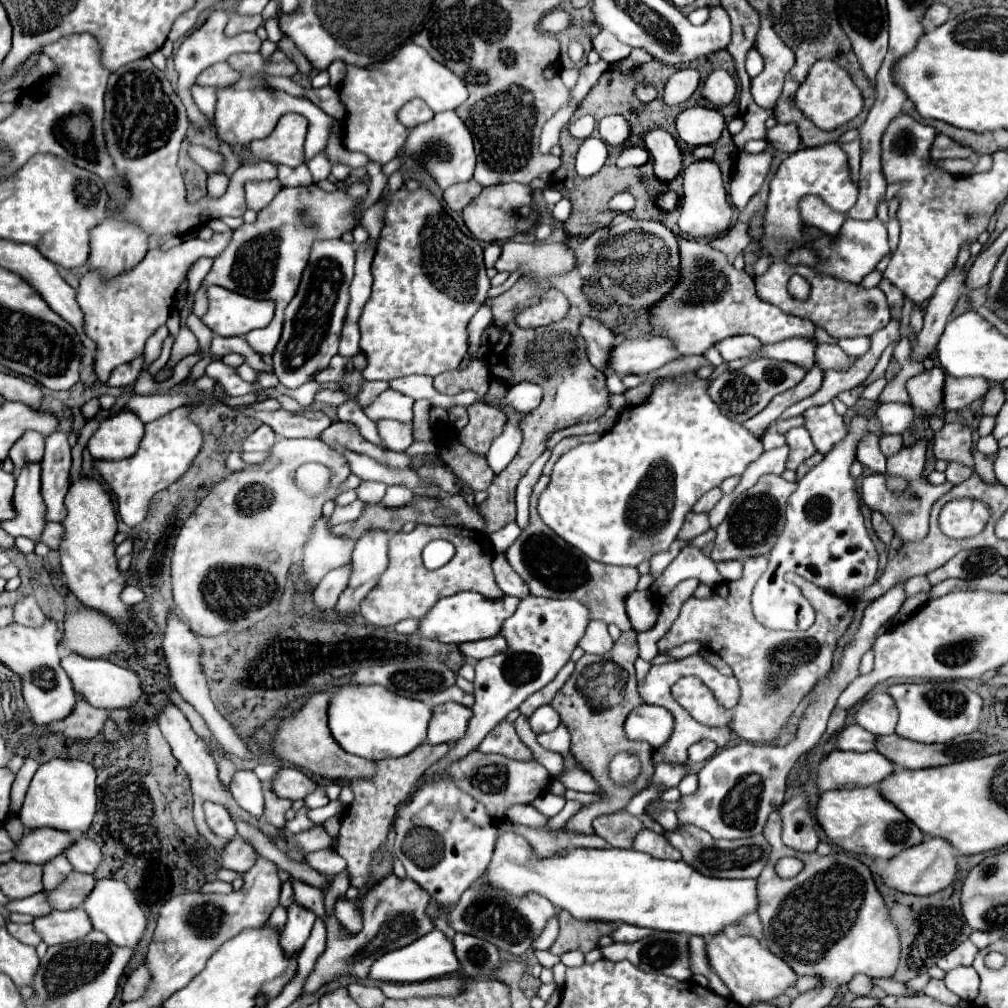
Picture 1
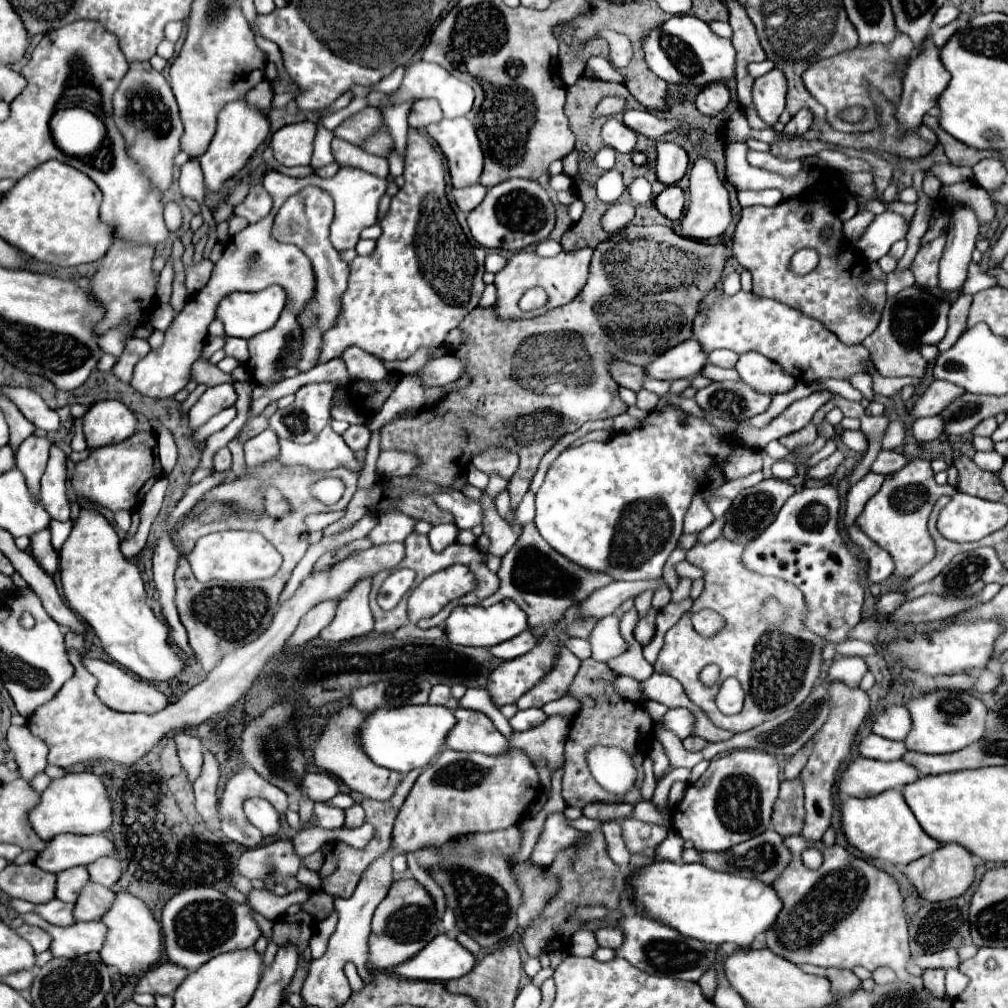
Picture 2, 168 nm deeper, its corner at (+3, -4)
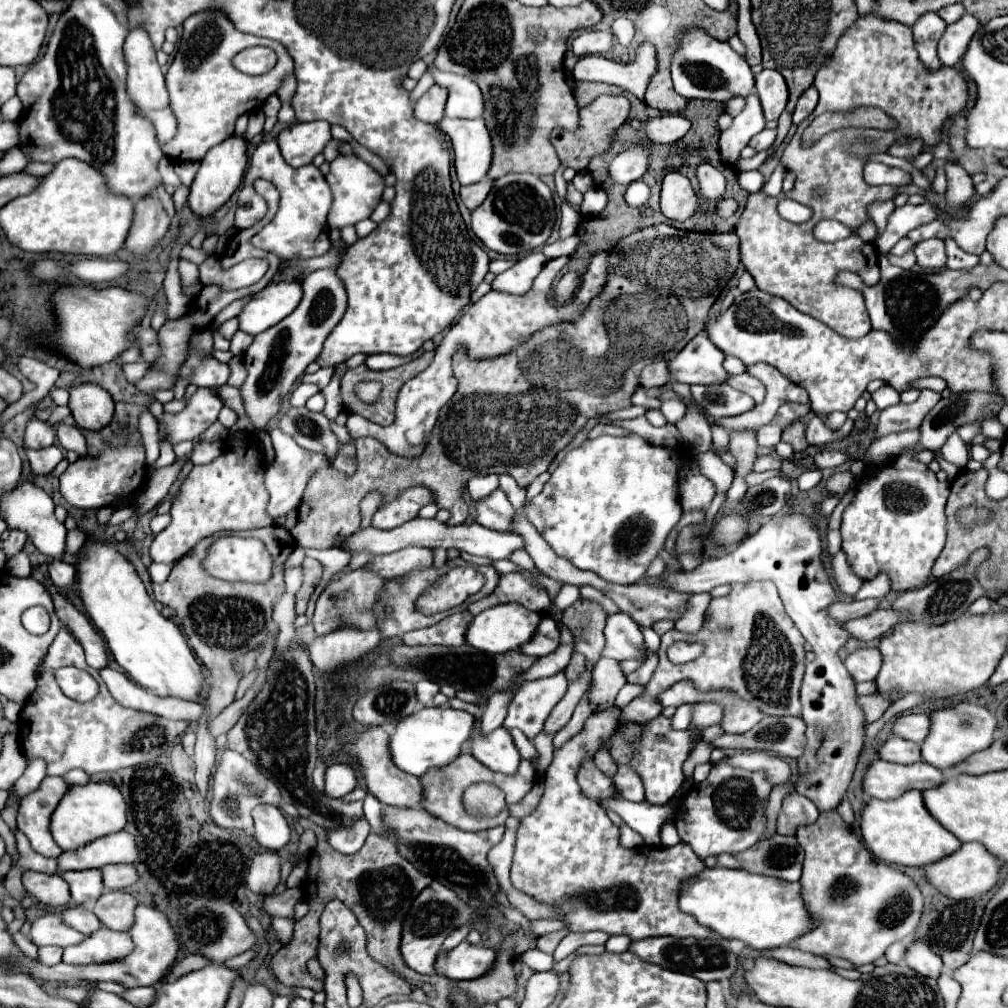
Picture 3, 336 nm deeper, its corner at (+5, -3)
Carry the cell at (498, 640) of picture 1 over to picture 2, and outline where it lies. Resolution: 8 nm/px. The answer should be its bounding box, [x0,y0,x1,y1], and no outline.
[489,630,539,660]

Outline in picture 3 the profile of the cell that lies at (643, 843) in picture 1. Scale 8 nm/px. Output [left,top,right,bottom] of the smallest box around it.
[661,823,679,845]

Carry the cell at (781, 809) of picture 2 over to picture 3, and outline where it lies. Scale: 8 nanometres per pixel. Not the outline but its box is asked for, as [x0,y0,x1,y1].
[777,791,819,835]

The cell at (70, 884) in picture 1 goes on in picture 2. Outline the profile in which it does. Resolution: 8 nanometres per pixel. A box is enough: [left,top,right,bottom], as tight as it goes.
[75,882,115,920]

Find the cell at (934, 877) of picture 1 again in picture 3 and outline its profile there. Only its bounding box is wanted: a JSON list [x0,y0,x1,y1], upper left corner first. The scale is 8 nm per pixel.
[923,843,999,899]

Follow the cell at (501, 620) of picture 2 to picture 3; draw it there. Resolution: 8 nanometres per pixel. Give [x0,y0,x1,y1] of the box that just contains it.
[465,603,543,653]

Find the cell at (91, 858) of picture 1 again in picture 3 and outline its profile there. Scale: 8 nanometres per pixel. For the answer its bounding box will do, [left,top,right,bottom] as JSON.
[101,863,139,889]

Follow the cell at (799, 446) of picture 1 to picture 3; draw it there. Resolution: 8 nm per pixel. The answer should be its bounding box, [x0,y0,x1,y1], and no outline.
[813,449,849,469]

